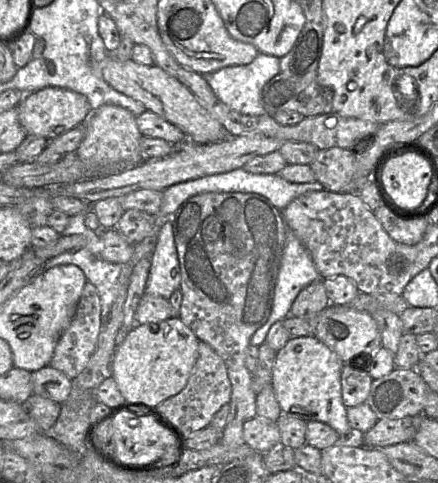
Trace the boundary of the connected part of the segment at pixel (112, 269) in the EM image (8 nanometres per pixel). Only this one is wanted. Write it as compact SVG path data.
M84 211L74 216L71 216L67 227L60 234L61 236L83 235L86 239L86 246L76 252L64 252L47 260L45 262L45 270L55 266L67 264L78 266L84 272L87 281L95 285L98 290L101 304L101 319L102 324L104 324L110 313L111 307L118 295L118 282L123 265L109 263L102 260L101 252L103 249L103 243L100 239L100 233L98 231L90 230L85 226L84 218L86 212L87 211Z

